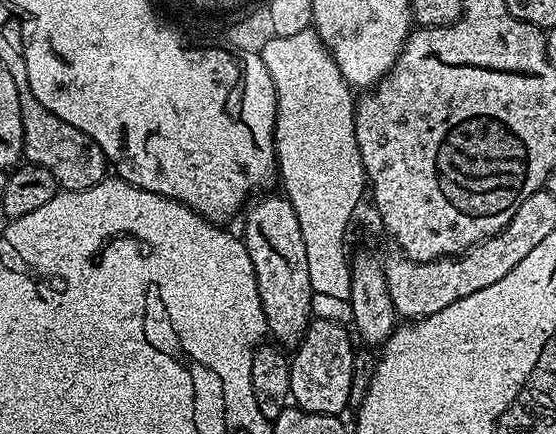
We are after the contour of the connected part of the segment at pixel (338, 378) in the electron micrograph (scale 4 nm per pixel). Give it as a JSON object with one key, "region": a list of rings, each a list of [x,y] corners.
{"region":[[[312,319],[303,332],[303,338],[294,349],[295,357],[290,357],[291,365],[291,395],[290,399],[298,407],[313,414],[325,414],[326,416],[339,416],[343,411],[348,411],[350,383],[353,379],[353,358],[356,345],[351,345],[353,336],[347,332],[335,320]]]}

